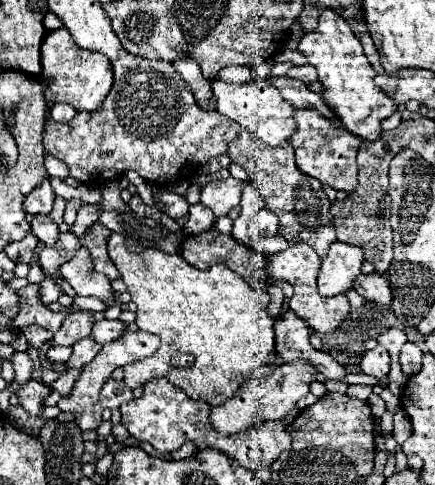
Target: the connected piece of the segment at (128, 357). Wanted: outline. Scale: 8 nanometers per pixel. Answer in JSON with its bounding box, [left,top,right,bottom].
[57,331,161,431]

